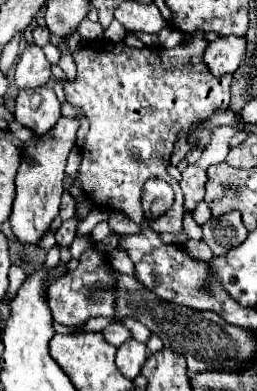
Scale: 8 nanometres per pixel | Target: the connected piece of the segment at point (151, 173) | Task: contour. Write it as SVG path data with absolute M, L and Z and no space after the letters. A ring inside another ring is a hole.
M194 31L184 43L172 49L134 49L102 39L90 41L74 53L78 75L64 83L64 93L66 101L82 109L90 123L90 131L82 143L82 163L76 181L94 205L118 211L136 225L150 227L159 234L182 233L182 189L166 171L174 145L184 129L202 123L216 111L226 111L230 103L232 73L222 77L210 75L204 63L206 45L206 35ZM150 177L166 179L176 193L174 205L156 219L148 219L142 209L142 185Z

